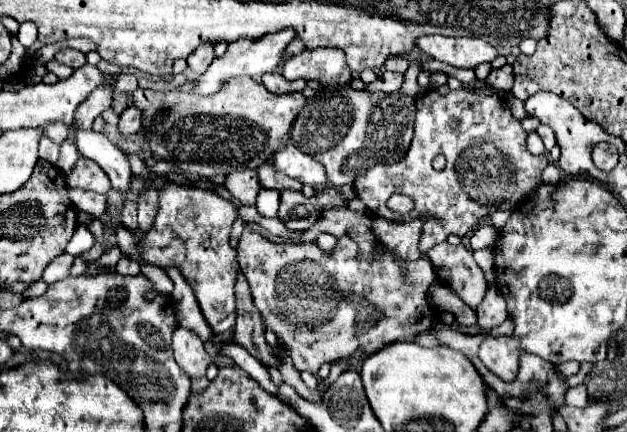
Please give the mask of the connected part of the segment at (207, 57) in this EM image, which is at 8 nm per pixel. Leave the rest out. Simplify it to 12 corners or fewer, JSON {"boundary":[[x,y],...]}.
{"boundary":[[200,47],[188,57],[188,67],[204,73],[214,61],[214,47]]}

